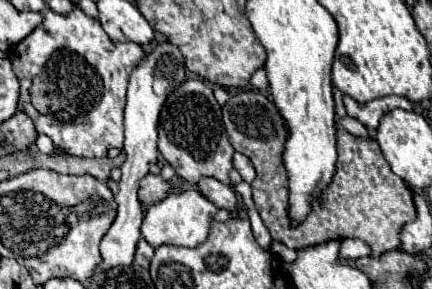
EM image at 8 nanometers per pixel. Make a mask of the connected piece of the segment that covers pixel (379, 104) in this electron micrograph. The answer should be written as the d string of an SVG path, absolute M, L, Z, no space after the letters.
M343 96L343 104L345 104L345 110L347 110L347 116L363 122L363 126L367 126L367 130L377 130L383 114L387 114L395 108L413 110L413 104L407 98L401 98L401 96L383 96L383 98L371 100L365 106L361 106L359 102L355 102L349 96Z

